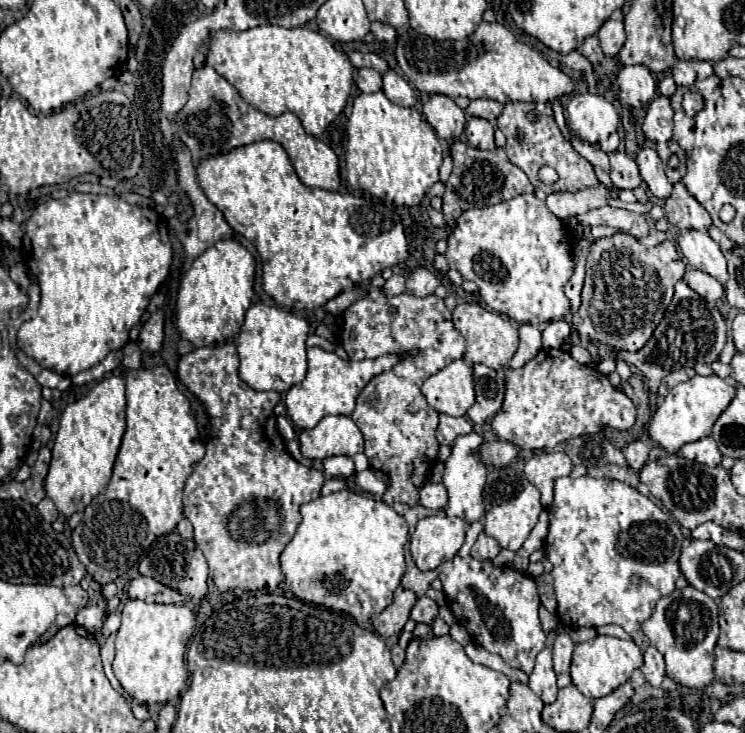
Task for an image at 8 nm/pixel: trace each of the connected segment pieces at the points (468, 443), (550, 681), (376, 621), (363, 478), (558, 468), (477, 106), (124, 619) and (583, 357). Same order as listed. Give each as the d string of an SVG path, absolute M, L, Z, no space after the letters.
M477 432L459 436L451 448L451 456L445 462L445 474L443 484L449 492L449 504L445 508L447 516L461 516L467 522L481 520L485 516L483 510L483 486L485 486L485 474L487 468L479 458L479 446L483 444L483 438Z
M555 632L547 636L545 648L537 654L535 660L535 670L529 676L529 688L545 702L551 704L557 698L557 674L553 672L553 662L551 662L551 646L555 640Z
M399 586L395 590L393 604L387 606L377 616L373 616L373 626L375 626L377 634L381 634L383 638L399 634L403 630L405 622L409 620L409 612L411 612L411 608L413 608L415 602L417 602L415 592L413 590L405 590L405 588Z
M369 468L369 470L365 470L365 472L355 474L355 484L357 484L361 490L369 492L369 494L379 494L379 496L381 496L381 494L385 492L385 486L387 486L387 476L381 474L379 470L375 472L373 468Z
M543 452L525 462L525 476L527 480L539 488L541 504L545 508L553 502L553 482L559 476L569 476L573 464L565 452Z
M479 98L479 100L471 100L471 104L467 106L465 112L467 112L467 116L479 116L479 118L493 122L493 118L497 118L503 112L503 104L497 100Z
M129 600L121 610L121 628L115 638L113 672L133 700L145 706L167 704L187 686L185 650L193 634L195 614L187 604L147 604Z
M571 346L571 348L567 348L567 352L569 352L577 362L581 362L581 364L591 364L591 362L593 362L591 354L589 354L585 348L581 348L581 346Z

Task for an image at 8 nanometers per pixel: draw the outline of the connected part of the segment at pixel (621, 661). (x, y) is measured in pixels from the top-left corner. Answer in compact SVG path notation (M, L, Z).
M597 636L589 642L577 644L571 662L571 680L573 684L589 698L601 698L613 692L617 686L625 684L633 670L641 668L643 652L633 640L621 640L615 636Z

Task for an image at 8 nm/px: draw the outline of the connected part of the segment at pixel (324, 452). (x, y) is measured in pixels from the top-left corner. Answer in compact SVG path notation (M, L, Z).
M325 416L315 428L299 434L299 448L311 460L353 456L363 452L363 434L349 416Z

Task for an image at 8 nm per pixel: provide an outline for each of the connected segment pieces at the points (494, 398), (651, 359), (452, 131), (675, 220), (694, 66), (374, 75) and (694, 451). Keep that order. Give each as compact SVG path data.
M475 364L473 372L475 372L477 402L467 410L467 416L473 420L473 424L483 426L503 406L505 380L497 374L497 370L491 370L483 364Z
M679 280L675 286L675 296L673 296L669 308L665 310L663 320L659 322L659 326L653 332L653 342L649 342L649 346L641 348L633 354L617 352L617 358L625 360L627 364L637 366L647 380L649 392L657 396L657 390L669 368L673 370L679 366L711 364L713 360L719 358L723 346L725 346L725 322L723 322L719 310L717 308L709 310L707 302L697 292L693 292L685 284L685 280Z
M433 94L423 102L423 114L433 130L445 138L455 140L463 134L467 118L465 112L453 102L453 98L445 94Z
M683 182L673 184L673 194L665 200L667 220L679 230L707 230L711 226L709 212L687 192Z
M677 60L671 68L673 80L679 86L691 86L695 80L703 80L713 74L711 62L697 62L697 60Z
M361 68L357 72L357 86L361 92L367 92L367 94L377 92L381 90L381 74L373 68Z
M701 438L695 442L687 442L681 446L681 456L693 460L693 462L701 462L707 466L719 466L721 462L721 452L717 450L717 444L713 438Z

